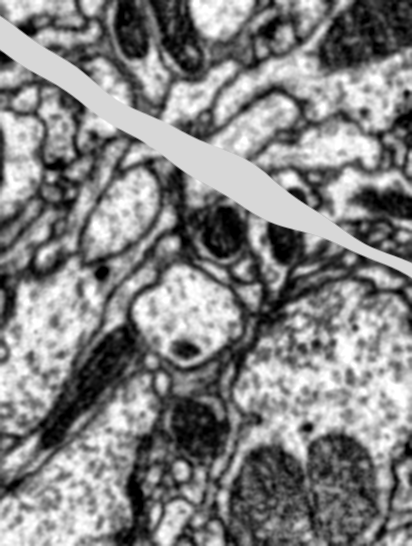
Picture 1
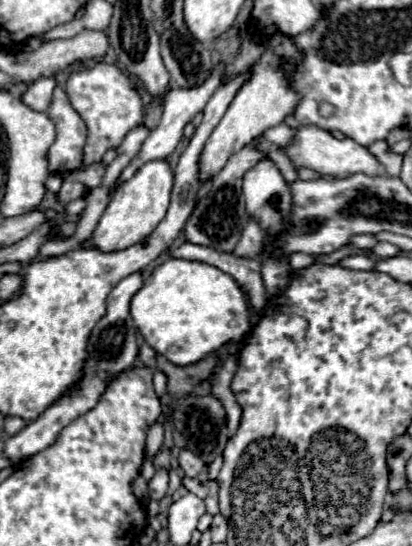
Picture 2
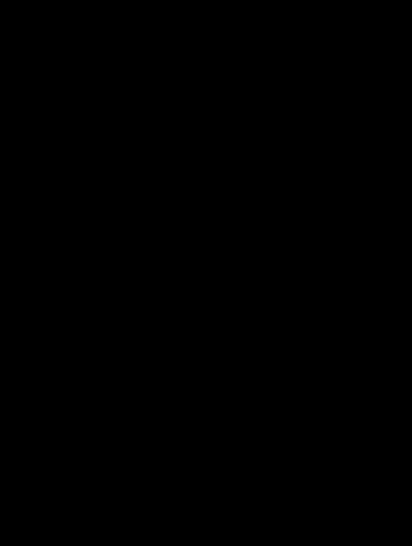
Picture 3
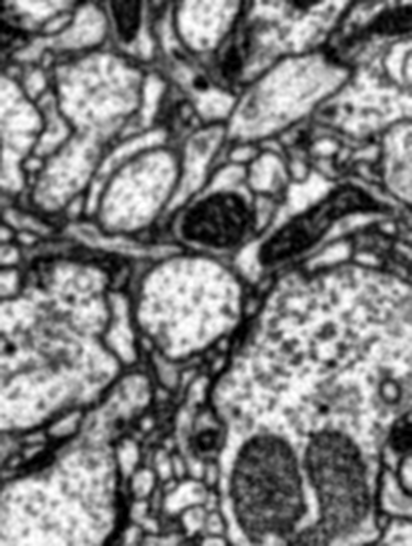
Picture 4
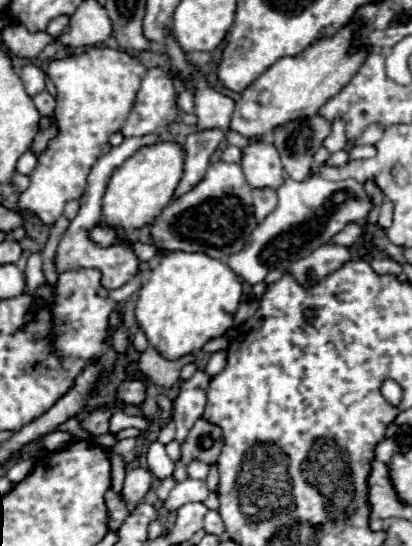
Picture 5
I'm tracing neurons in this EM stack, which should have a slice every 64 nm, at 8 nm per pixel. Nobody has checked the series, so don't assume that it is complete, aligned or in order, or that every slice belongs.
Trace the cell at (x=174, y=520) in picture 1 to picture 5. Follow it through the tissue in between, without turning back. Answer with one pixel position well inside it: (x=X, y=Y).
(x=191, y=491)

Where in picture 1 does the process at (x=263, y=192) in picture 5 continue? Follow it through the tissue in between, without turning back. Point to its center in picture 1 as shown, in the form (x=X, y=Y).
(x=246, y=271)

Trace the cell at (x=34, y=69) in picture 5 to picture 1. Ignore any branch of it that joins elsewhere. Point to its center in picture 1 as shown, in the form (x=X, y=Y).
(x=26, y=100)

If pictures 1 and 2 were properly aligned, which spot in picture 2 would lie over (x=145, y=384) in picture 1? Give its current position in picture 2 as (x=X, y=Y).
(x=145, y=379)

